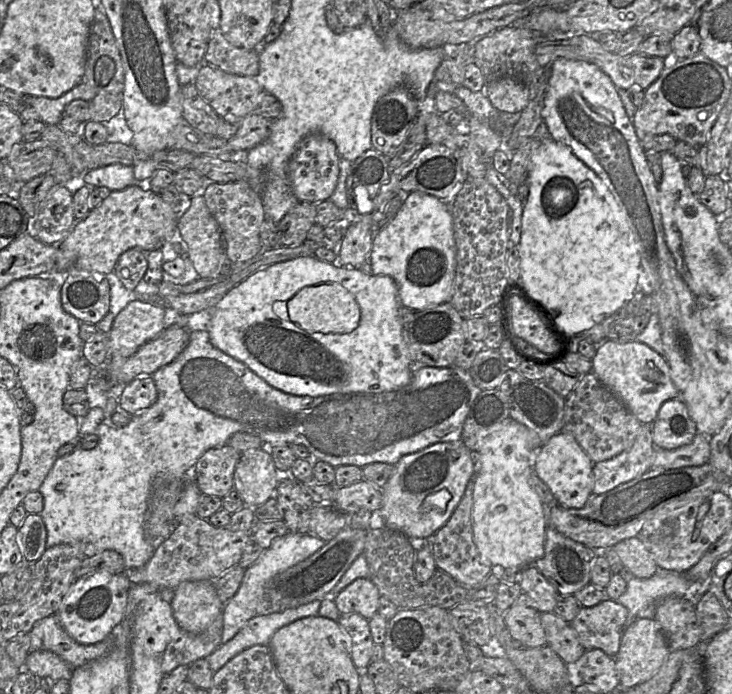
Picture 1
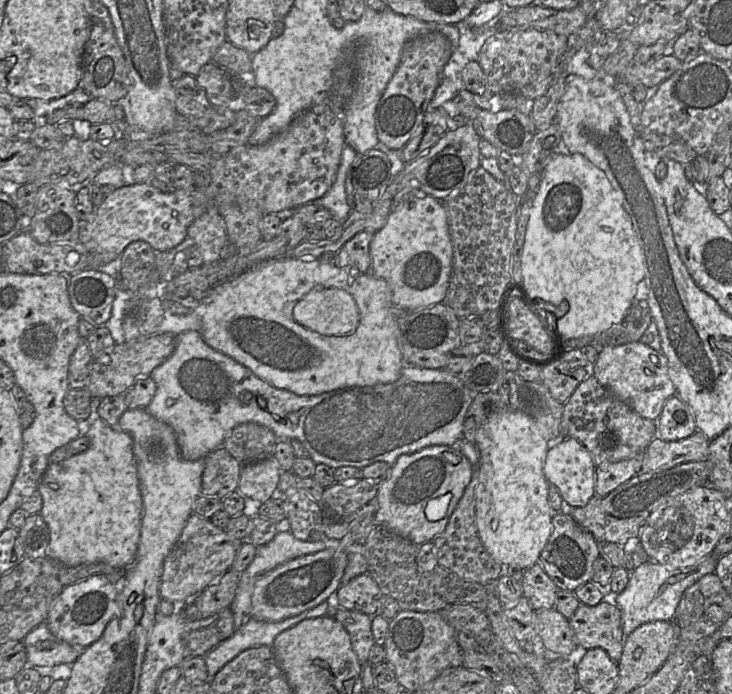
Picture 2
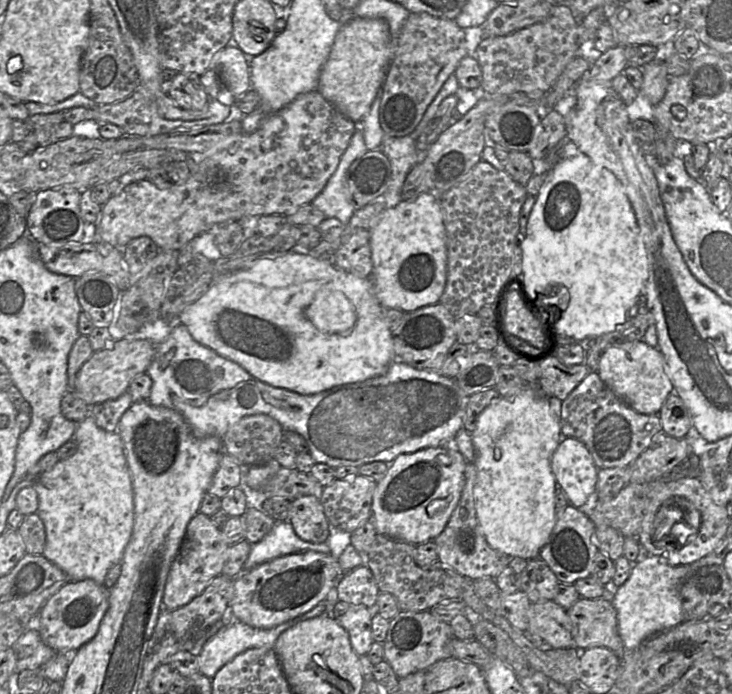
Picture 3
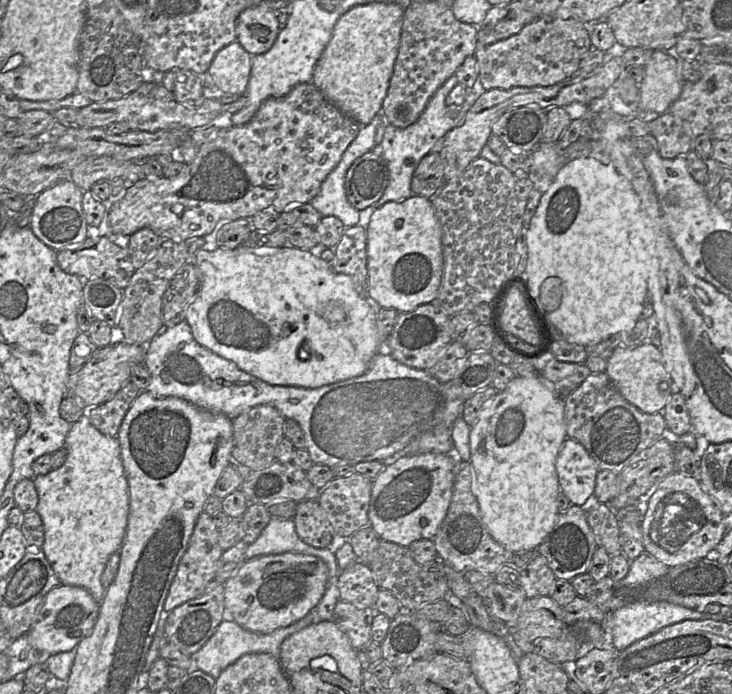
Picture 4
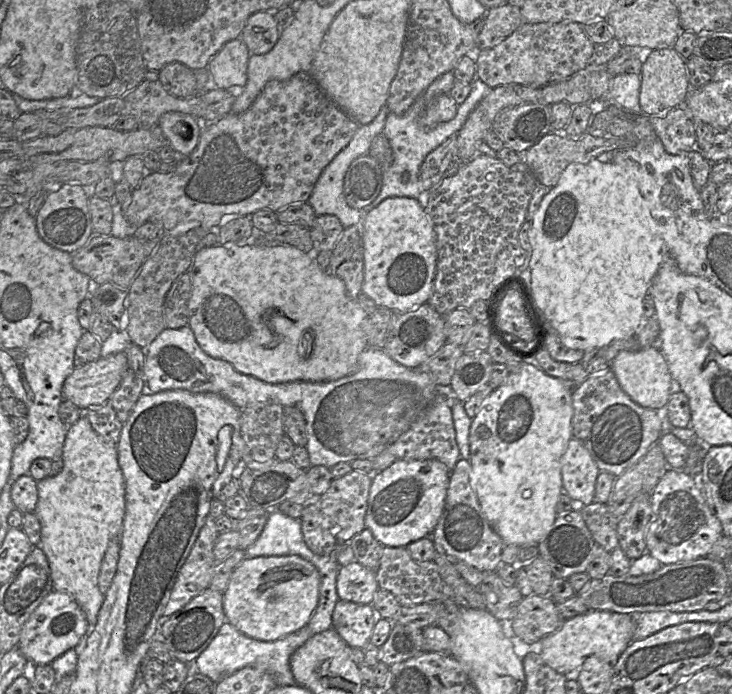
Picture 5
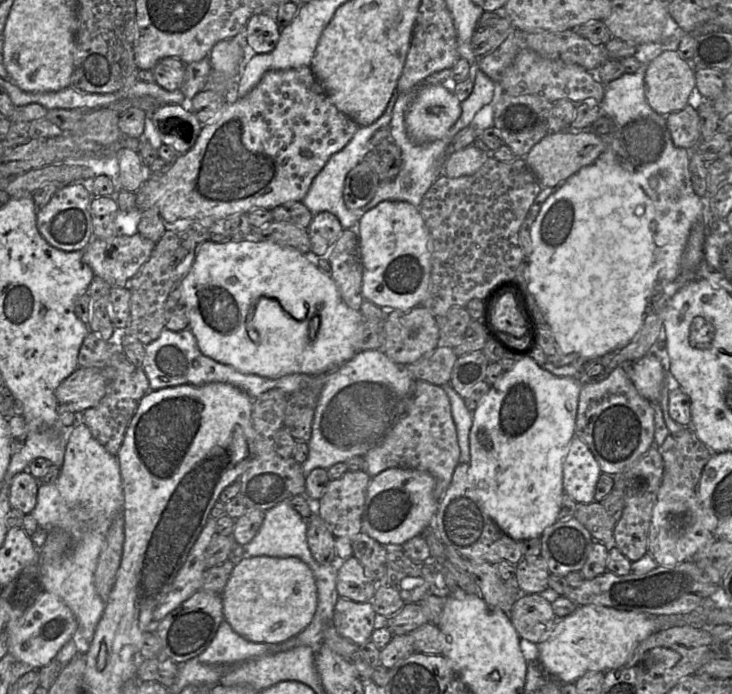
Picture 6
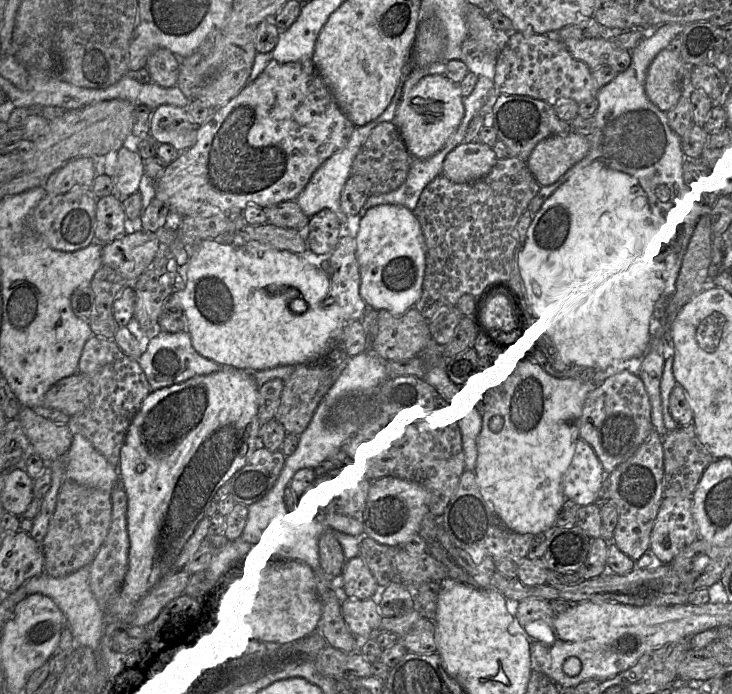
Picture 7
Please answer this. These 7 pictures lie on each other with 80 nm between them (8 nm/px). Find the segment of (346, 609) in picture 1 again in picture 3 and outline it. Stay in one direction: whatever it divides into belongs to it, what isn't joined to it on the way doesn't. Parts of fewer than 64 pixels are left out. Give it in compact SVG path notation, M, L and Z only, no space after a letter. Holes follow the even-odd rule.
M360 565L340 576L336 583L338 599L353 605L375 609L380 590L371 570Z

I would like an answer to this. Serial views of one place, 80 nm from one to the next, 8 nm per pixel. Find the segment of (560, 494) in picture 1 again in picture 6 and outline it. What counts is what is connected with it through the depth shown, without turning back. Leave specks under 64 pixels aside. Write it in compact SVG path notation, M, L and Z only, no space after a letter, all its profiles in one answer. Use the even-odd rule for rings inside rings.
M574 436L563 463L564 492L576 503L592 503L601 473L598 463L587 445Z

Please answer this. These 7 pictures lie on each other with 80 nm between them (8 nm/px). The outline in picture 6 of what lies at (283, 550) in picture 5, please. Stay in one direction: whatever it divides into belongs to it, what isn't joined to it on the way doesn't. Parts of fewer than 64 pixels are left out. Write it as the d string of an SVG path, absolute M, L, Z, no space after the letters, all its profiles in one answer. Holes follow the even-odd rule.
M283 500L265 511L263 523L255 537L244 546L245 556L297 557L308 566L314 564L314 557L307 542L307 520L304 519L289 503Z

